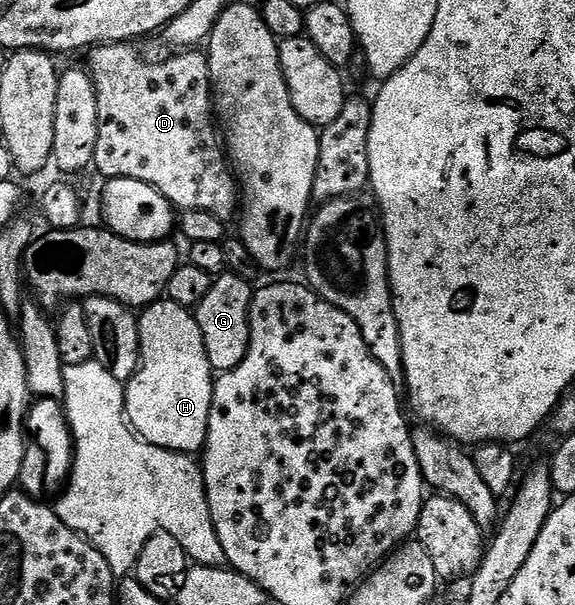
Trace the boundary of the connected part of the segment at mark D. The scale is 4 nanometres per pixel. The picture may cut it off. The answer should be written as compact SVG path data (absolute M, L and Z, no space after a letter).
M108 43L100 45L90 52L91 55L85 62L86 70L91 72L91 80L97 91L97 149L95 150L94 170L99 170L103 174L104 180L116 179L117 177L133 177L137 181L145 181L153 185L166 197L171 206L180 212L204 211L213 213L213 217L230 221L236 218L237 208L241 203L241 191L237 186L237 180L229 166L229 160L224 144L221 142L220 132L217 130L217 119L213 114L213 92L211 90L211 70L207 67L206 54L198 50L184 51L172 54L172 59L163 59L160 63L150 63L147 59L139 56L138 46L131 43Z

